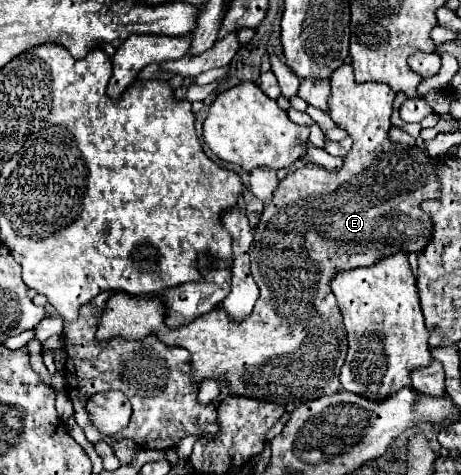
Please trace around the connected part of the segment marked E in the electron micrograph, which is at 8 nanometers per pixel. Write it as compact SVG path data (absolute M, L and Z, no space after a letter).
M343 65L341 69L337 69L333 75L331 75L331 95L329 95L329 113L331 113L331 119L349 133L349 137L353 139L353 147L351 151L343 157L343 167L337 171L337 173L329 173L325 171L323 167L317 167L317 165L303 165L301 169L297 171L291 171L287 173L287 177L277 185L275 193L273 193L273 199L271 203L263 209L261 213L261 219L255 227L255 239L251 243L251 273L253 273L253 279L257 281L257 287L261 291L255 307L253 307L253 313L241 321L235 321L231 319L221 307L215 307L211 313L205 313L201 317L197 317L195 321L187 323L187 325L181 325L177 329L169 329L165 325L165 305L163 305L163 297L155 295L155 297L135 297L135 295L129 295L125 291L117 291L113 293L109 299L107 299L107 309L103 311L101 315L101 321L97 325L97 333L95 333L95 339L97 341L109 341L113 337L123 337L123 339L145 339L147 335L155 333L159 341L165 341L167 345L175 345L175 347L183 347L191 353L191 377L195 379L195 383L199 385L201 381L205 379L215 379L217 383L227 383L229 385L229 393L231 395L241 395L241 397L253 397L253 399L261 399L261 401L271 401L271 403L281 403L281 405L287 405L287 399L289 401L313 401L313 399L319 399L323 395L333 395L337 391L341 391L341 383L339 383L339 369L341 365L345 363L345 355L347 355L347 331L343 327L343 317L341 317L341 311L337 307L337 299L329 287L333 275L337 271L349 271L349 269L355 269L355 267L369 267L373 263L377 263L377 259L383 259L383 257L389 257L389 255L395 255L397 251L403 251L403 253L415 253L419 255L421 251L425 251L431 235L433 235L433 225L431 225L431 219L429 215L425 215L425 211L421 209L421 203L427 201L427 199L439 199L441 197L441 185L437 183L437 159L435 157L429 157L427 151L419 151L417 147L407 147L407 145L401 145L401 143L395 143L389 139L389 127L391 127L391 113L393 113L393 99L395 99L395 93L389 85L381 85L381 83L355 83L353 79L353 67L351 65Z

